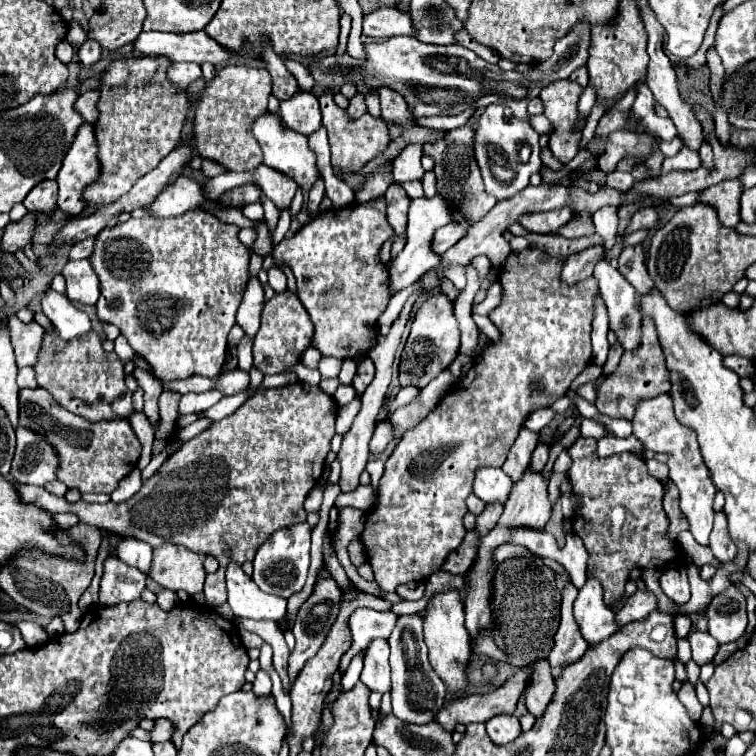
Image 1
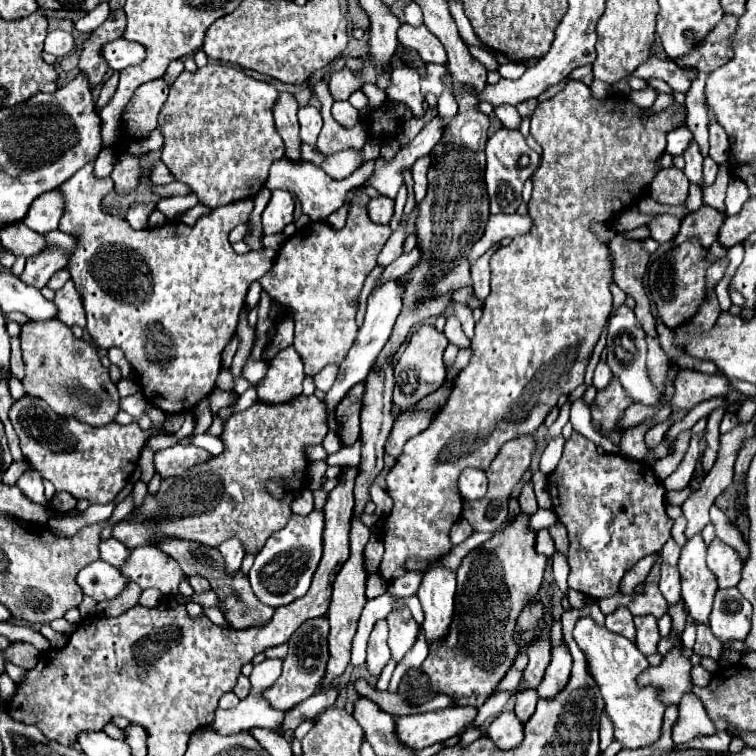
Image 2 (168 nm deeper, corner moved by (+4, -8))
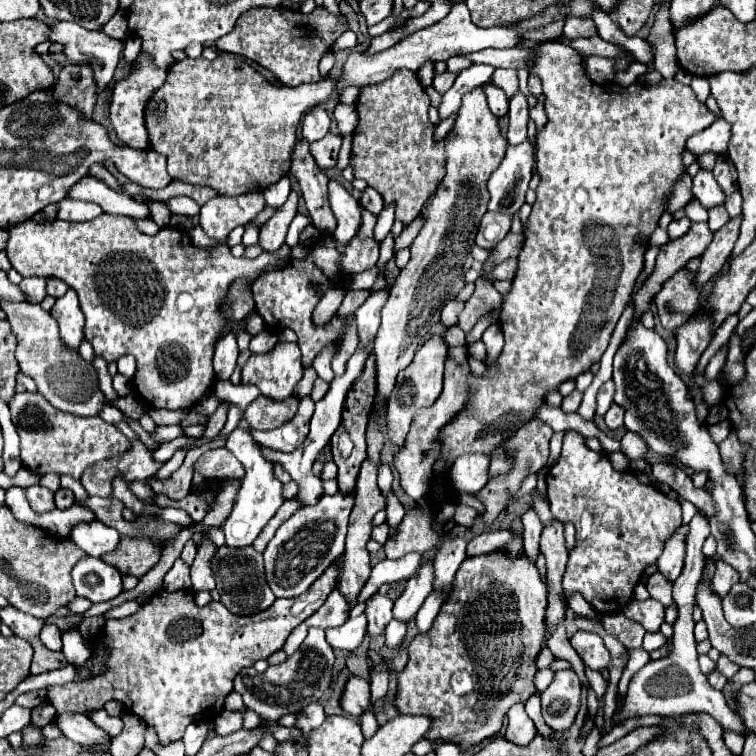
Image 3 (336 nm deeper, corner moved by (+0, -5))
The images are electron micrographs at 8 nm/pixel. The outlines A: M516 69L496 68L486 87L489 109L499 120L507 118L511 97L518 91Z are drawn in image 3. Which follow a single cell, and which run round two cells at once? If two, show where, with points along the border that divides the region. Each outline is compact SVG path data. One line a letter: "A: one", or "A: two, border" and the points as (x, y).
A: two, border (490, 83), (496, 85), (509, 99)

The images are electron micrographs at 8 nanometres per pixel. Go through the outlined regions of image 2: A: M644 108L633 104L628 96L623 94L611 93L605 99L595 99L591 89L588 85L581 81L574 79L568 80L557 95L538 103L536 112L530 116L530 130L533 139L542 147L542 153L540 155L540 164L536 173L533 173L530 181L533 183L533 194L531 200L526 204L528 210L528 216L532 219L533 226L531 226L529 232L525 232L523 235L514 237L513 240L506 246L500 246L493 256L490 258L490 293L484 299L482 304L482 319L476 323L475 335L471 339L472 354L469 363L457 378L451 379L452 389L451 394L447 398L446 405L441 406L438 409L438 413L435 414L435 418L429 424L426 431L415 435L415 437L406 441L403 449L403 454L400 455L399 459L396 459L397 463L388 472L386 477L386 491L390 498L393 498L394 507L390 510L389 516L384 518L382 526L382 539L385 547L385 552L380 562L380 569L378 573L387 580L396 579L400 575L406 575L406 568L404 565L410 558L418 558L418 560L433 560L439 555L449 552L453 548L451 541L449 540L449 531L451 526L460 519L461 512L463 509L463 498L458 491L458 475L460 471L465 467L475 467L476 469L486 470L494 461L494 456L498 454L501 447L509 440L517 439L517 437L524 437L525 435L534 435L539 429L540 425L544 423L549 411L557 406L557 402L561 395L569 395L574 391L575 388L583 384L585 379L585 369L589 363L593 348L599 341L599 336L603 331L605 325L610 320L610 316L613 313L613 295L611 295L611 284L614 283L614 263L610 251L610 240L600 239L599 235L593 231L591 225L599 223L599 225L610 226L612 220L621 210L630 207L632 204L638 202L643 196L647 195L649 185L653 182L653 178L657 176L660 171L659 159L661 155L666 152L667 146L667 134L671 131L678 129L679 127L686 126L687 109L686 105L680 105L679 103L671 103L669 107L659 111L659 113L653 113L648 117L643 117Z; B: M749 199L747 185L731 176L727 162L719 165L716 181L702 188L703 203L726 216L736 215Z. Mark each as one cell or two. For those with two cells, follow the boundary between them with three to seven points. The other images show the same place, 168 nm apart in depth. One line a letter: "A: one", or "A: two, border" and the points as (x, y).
A: one
B: two, border (732, 176), (728, 180), (723, 199), (725, 212)

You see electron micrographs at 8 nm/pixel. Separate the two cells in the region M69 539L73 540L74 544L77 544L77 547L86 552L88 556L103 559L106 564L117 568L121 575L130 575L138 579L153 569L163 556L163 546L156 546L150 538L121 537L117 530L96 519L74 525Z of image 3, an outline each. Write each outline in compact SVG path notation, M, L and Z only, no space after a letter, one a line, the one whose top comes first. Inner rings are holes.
M92 519L74 525L69 539L88 556L103 559L117 549L122 537L117 530L102 524L100 520Z
M122 537L117 549L105 555L103 560L117 568L121 575L140 579L153 569L163 556L163 546L156 546L150 538Z

